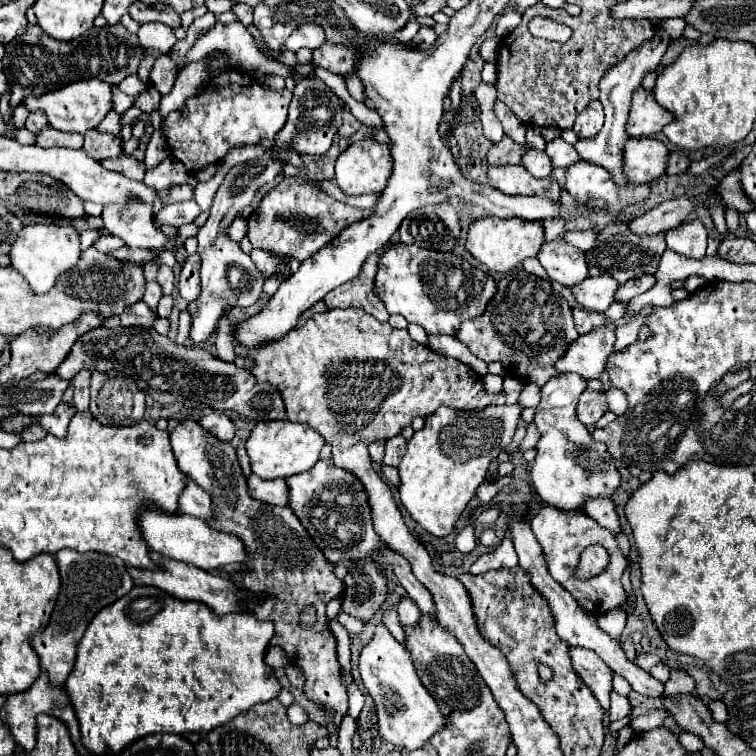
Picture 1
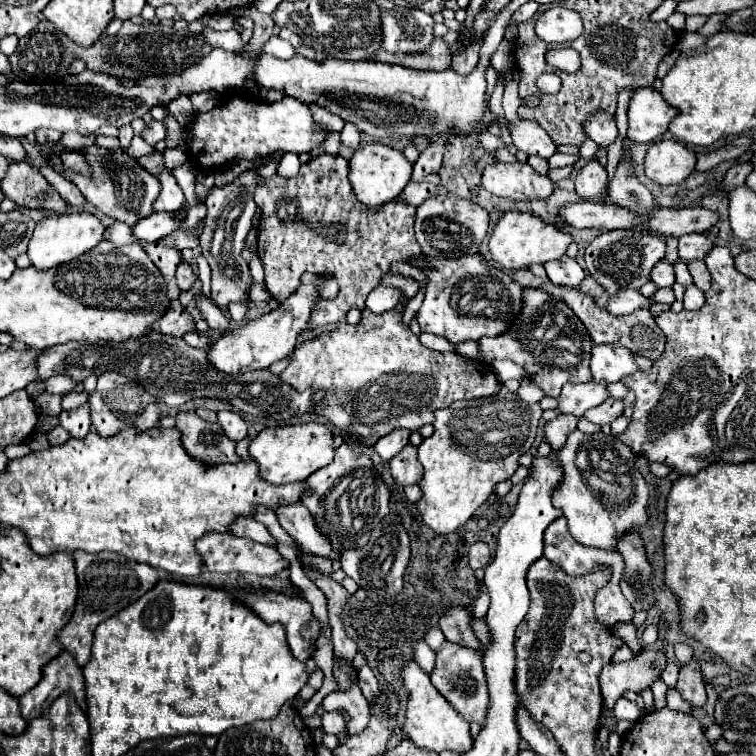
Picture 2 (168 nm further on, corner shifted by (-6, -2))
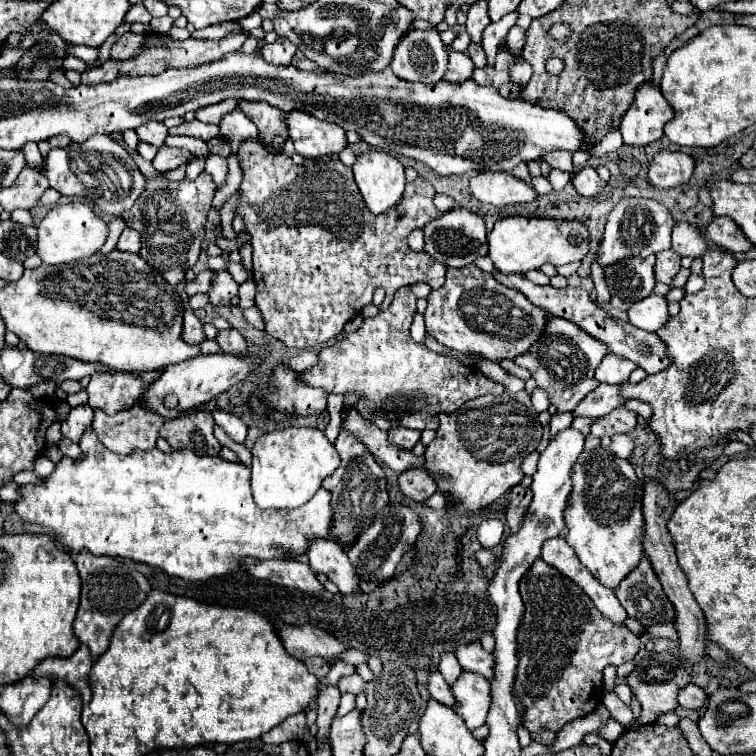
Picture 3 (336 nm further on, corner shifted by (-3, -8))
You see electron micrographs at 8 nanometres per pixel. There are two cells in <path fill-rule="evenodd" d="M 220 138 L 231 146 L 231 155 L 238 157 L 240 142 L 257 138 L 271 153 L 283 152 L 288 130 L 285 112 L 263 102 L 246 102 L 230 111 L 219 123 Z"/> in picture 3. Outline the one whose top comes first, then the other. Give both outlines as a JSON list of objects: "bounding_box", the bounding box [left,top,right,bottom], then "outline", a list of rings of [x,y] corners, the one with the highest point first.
[{"bounding_box":[238,101,288,153],"outline":[[[243,101],[238,104],[238,109],[258,128],[258,141],[262,142],[271,153],[283,152],[285,141],[288,139],[285,112],[266,101]]]},{"bounding_box":[219,108,259,157],"outline":[[[236,108],[227,113],[219,123],[220,138],[231,146],[231,155],[238,157],[240,142],[246,138],[257,138],[259,130],[255,124]]]}]

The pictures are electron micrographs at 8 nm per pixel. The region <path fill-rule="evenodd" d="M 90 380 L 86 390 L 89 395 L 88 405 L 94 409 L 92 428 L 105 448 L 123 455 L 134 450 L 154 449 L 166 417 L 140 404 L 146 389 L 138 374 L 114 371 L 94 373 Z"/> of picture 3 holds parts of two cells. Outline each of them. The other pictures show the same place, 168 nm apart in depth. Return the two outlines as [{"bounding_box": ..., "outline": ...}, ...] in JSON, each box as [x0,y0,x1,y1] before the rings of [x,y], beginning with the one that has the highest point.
[{"bounding_box":[86,372,145,414],"outline":[[[127,372],[94,373],[86,388],[91,409],[106,414],[120,413],[140,404],[145,393],[138,374]]]},{"bounding_box":[92,404,166,454],"outline":[[[136,404],[132,409],[120,411],[120,413],[106,414],[100,410],[94,410],[92,428],[99,441],[105,448],[114,453],[128,454],[134,450],[151,450],[156,447],[155,442],[159,436],[161,427],[165,424],[166,417],[152,412],[143,404]]]}]

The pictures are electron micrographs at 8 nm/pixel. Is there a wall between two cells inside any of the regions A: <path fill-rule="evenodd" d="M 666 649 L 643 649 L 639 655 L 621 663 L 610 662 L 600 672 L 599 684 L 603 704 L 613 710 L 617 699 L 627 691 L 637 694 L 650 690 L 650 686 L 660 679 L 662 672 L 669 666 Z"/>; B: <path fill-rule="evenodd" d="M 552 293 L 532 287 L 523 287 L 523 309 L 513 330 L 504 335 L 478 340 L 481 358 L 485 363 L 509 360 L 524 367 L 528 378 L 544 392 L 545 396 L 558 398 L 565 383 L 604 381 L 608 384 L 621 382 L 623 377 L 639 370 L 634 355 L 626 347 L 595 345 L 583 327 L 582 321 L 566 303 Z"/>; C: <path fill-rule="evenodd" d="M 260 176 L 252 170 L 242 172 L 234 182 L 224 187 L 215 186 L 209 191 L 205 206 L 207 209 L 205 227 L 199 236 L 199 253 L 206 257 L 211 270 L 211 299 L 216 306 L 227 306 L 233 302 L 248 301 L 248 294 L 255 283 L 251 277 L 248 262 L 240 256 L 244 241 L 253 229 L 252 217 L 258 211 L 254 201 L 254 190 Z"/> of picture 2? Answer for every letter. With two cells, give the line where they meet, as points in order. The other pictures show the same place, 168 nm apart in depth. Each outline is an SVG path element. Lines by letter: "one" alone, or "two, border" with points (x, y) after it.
A: one
B: two, border (593, 344), (589, 361), (589, 369), (593, 379)
C: one

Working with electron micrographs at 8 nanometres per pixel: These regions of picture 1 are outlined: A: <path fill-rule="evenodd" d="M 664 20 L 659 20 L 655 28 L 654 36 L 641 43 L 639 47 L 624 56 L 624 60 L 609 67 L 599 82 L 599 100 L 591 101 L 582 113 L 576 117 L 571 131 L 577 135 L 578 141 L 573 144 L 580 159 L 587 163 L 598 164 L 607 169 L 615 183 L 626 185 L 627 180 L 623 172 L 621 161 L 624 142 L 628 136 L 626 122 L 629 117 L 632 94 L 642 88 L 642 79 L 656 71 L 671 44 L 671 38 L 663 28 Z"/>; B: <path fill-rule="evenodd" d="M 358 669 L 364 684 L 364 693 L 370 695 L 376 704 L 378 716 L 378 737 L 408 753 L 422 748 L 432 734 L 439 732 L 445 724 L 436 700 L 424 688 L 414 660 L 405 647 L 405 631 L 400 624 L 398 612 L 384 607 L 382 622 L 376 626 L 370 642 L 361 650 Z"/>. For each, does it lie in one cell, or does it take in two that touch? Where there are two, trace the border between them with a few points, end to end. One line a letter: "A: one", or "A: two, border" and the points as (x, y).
A: two, border (599, 100), (604, 113), (604, 121), (601, 128), (590, 137), (579, 138)
B: two, border (381, 623), (397, 640), (404, 644)

